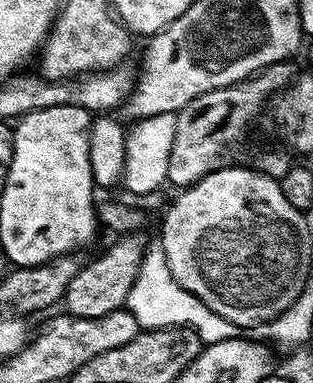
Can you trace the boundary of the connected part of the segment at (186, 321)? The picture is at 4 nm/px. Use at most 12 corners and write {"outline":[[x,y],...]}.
{"outline":[[148,244],[125,306],[140,330],[186,327],[204,343],[238,338]]}

